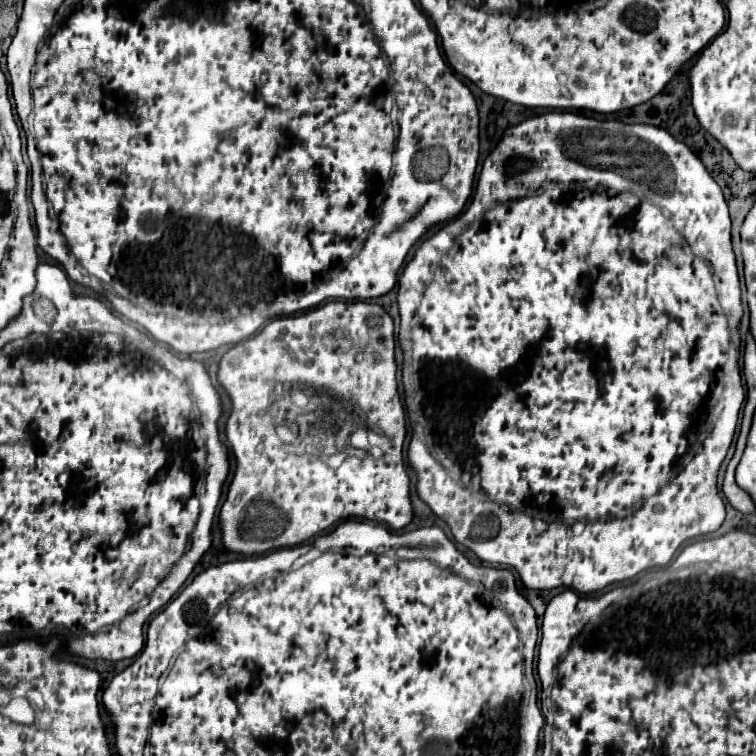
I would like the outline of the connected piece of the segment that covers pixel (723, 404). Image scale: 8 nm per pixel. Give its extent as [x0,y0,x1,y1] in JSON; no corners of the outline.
[399,113,745,593]

